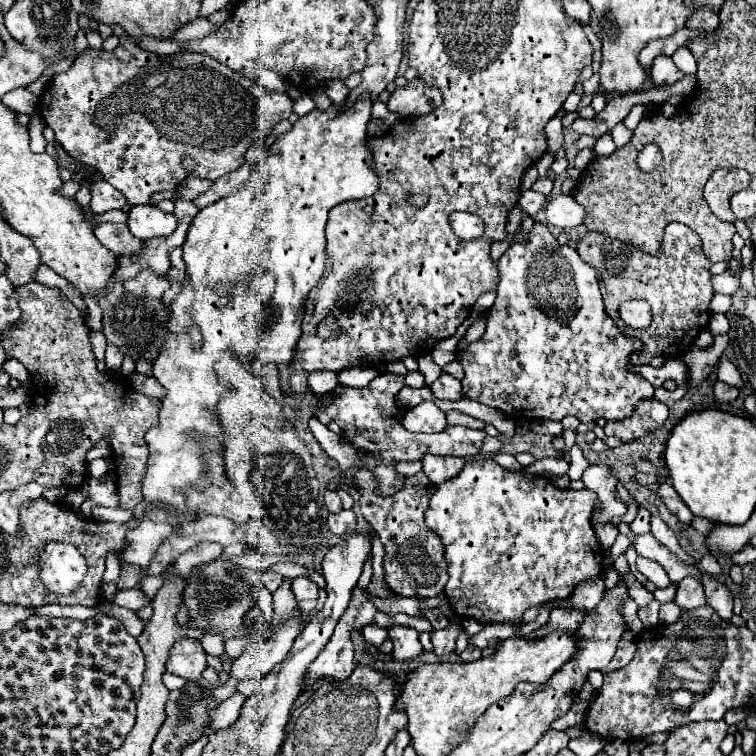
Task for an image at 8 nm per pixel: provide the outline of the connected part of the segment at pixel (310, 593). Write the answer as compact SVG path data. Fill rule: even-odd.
M305 576L295 578L291 584L291 590L297 600L317 600L319 598L319 586Z

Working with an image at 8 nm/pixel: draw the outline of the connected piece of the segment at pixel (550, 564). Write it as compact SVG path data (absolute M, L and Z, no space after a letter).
M471 458L471 460L467 460L465 468L455 478L449 478L447 482L437 486L435 494L431 496L429 508L425 512L427 528L431 532L435 532L445 546L445 560L447 560L447 570L449 570L449 582L445 586L445 596L447 596L453 612L463 620L473 618L473 620L483 622L483 624L493 624L493 622L497 622L497 624L519 624L521 618L523 618L523 612L527 608L549 602L549 600L555 600L555 598L569 598L577 582L587 580L591 576L597 576L601 572L601 566L603 566L603 548L597 542L595 530L591 526L593 506L595 506L595 492L589 490L589 488L583 488L583 490L577 490L577 492L561 490L547 476L535 476L535 474L525 474L525 472L509 472L509 470L501 468L493 458Z

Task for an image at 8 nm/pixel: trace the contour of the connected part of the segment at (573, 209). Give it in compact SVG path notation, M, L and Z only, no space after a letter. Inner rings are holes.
M563 194L549 200L545 206L545 212L547 212L547 222L555 228L561 228L561 230L579 226L585 216L585 210L573 198L563 196Z

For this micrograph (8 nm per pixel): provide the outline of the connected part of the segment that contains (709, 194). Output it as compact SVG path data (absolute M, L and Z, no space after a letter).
M735 168L717 170L705 184L705 200L711 208L711 212L719 220L735 222L731 208L727 208L727 200L735 192L739 192L741 188L747 188L747 186L749 186L749 174L745 174L745 170L735 170Z

